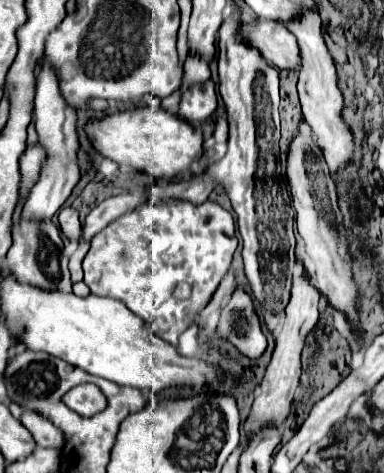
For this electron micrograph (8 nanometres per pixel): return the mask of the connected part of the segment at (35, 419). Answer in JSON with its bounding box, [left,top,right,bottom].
[22,413,64,448]

